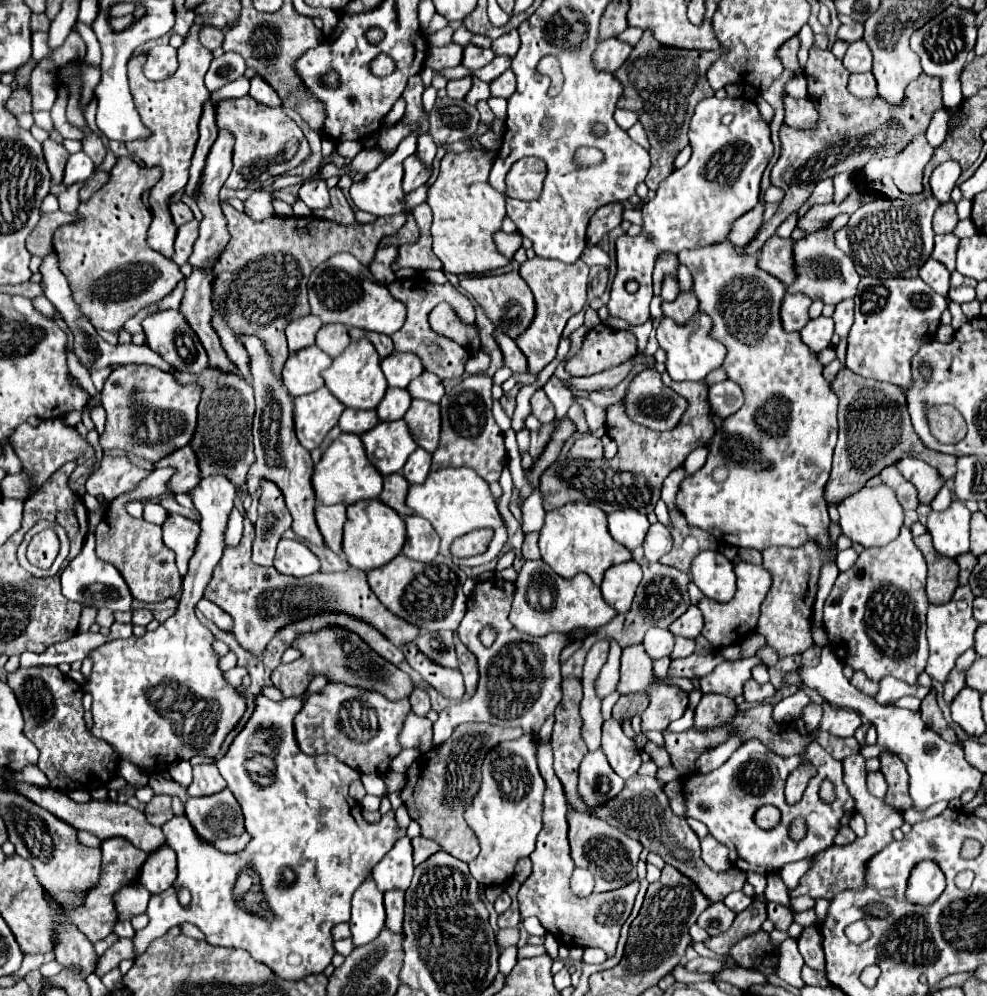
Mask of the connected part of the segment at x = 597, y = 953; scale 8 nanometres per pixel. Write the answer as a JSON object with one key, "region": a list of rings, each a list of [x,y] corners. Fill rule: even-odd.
{"region":[[[589,947],[584,949],[582,959],[589,964],[600,964],[607,959],[607,955],[600,948]]]}

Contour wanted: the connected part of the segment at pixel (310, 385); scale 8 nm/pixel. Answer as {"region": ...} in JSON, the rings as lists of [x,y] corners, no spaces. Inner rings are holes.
{"region":[[[317,346],[289,354],[283,366],[283,384],[291,396],[303,396],[323,386],[321,372],[331,366],[331,356]]]}

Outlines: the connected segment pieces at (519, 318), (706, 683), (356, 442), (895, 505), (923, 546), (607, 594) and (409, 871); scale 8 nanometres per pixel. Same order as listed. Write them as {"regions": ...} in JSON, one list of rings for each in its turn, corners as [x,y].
{"regions":[[[[507,272],[499,276],[477,276],[477,278],[465,278],[461,280],[461,288],[467,290],[477,304],[485,310],[489,320],[497,326],[497,330],[503,330],[507,336],[517,338],[531,322],[533,318],[533,296],[527,288],[525,280],[517,272]]],[[[755,656],[735,662],[725,661],[709,676],[701,678],[701,692],[725,694],[729,698],[735,698],[741,694],[743,682],[752,678],[751,670],[757,664],[762,664],[762,662]]],[[[341,434],[333,440],[323,452],[321,460],[315,464],[311,478],[315,496],[321,504],[353,504],[367,498],[377,498],[383,488],[381,474],[373,468],[373,464],[365,456],[365,448],[357,434]]],[[[881,484],[877,488],[863,488],[855,492],[851,498],[845,498],[845,502],[839,504],[839,516],[841,516],[841,522],[839,522],[841,530],[849,540],[865,548],[873,548],[873,546],[885,546],[899,536],[905,512],[895,492],[889,486]]],[[[929,534],[917,536],[915,546],[923,552],[927,566],[929,566],[929,574],[927,574],[927,598],[929,598],[929,602],[931,604],[949,602],[953,598],[955,588],[959,586],[959,582],[957,582],[957,574],[959,574],[957,562],[947,558],[947,556],[937,554]]],[[[629,560],[623,564],[611,566],[611,570],[605,572],[605,578],[601,584],[603,598],[619,614],[623,614],[629,610],[629,606],[633,602],[639,582],[641,582],[641,566],[637,562]]],[[[399,838],[395,846],[373,866],[373,880],[381,892],[407,890],[413,878],[413,848],[409,838]]]]}

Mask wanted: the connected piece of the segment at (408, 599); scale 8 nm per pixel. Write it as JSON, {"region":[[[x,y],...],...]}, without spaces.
{"region":[[[399,554],[383,568],[367,572],[367,582],[375,596],[383,602],[383,606],[387,606],[387,610],[391,610],[405,622],[419,626],[421,632],[455,630],[465,614],[467,598],[461,590],[465,572],[457,564],[453,564],[451,558],[443,558],[441,554],[431,562],[413,562]]]}

